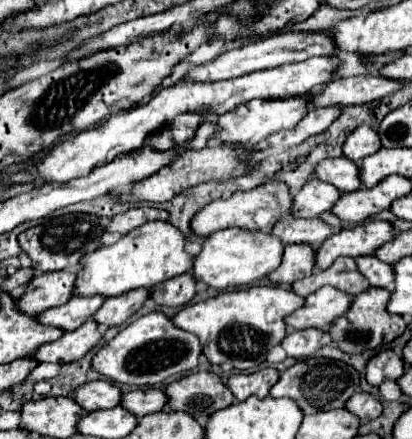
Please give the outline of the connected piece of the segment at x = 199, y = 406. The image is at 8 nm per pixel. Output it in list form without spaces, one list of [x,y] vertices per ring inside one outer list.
[[[195,372],[171,382],[165,388],[171,410],[183,410],[199,416],[211,416],[233,404],[233,394],[215,372]]]

